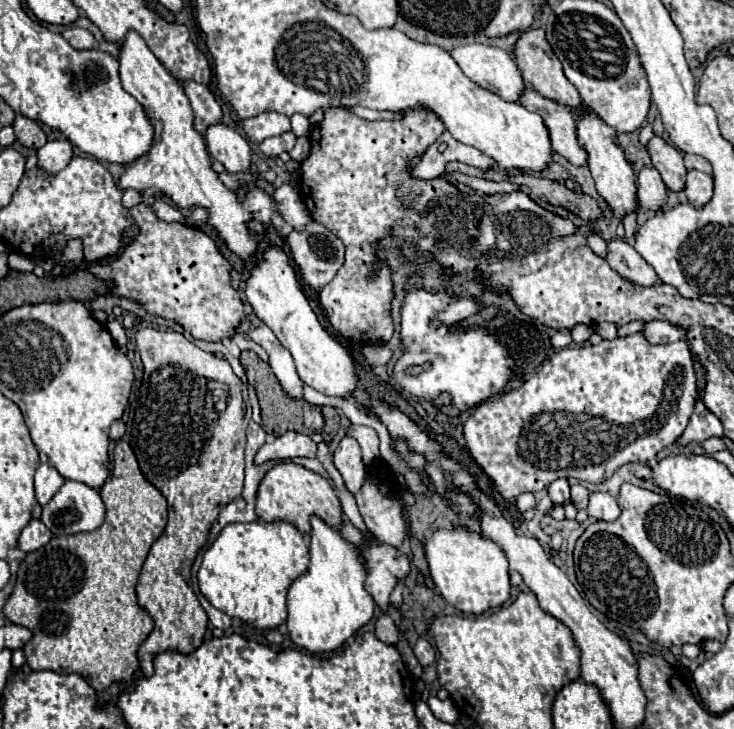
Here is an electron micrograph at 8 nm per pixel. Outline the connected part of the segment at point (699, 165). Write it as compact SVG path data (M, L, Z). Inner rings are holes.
M685 154L685 168L687 170L703 170L703 172L711 174L711 164L705 158L695 156L695 154Z

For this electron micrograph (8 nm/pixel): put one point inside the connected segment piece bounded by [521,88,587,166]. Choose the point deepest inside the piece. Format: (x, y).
(562, 126)

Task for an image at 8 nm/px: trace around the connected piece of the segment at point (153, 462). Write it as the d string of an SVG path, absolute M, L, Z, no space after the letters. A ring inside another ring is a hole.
M140 328L137 331L137 348L141 352L141 360L143 360L143 366L145 366L145 372L143 372L143 384L141 384L141 394L139 394L139 402L137 402L137 408L135 408L135 416L133 416L133 424L131 424L131 432L129 432L129 444L139 460L139 466L141 466L141 472L143 476L155 484L163 496L167 498L167 504L169 504L169 522L163 530L163 534L153 542L151 550L149 550L149 556L143 564L143 570L141 570L141 576L139 576L139 584L137 584L137 598L139 598L139 604L143 604L143 608L149 610L149 614L153 616L155 620L155 628L153 632L147 636L147 640L141 644L139 648L139 664L141 664L141 670L145 676L151 676L153 674L153 658L155 654L159 652L165 652L165 650L179 650L183 654L189 654L193 652L195 648L199 648L199 644L203 642L203 636L205 636L205 630L207 630L207 612L203 610L203 606L199 604L197 596L195 596L195 590L193 590L193 584L189 582L191 580L191 566L197 558L197 552L199 548L207 542L207 536L209 536L209 528L211 524L215 522L215 518L219 516L221 508L227 506L231 500L235 500L235 496L241 494L243 490L243 450L245 450L245 430L247 430L247 424L251 419L250 416L245 418L245 408L248 405L248 388L243 386L243 382L235 376L235 372L231 370L229 362L223 360L223 358L217 358L215 354L209 354L201 348L197 348L191 340L187 340L181 332L175 332L175 330L155 330L155 328ZM197 372L213 372L213 378L205 378L205 376L199 376Z

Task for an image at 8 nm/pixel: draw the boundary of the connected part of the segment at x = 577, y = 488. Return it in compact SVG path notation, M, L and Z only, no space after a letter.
M573 484L571 486L571 502L575 504L577 510L587 508L587 498L589 498L589 490L581 484Z

